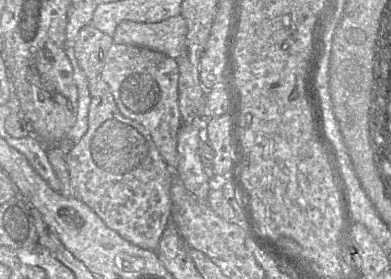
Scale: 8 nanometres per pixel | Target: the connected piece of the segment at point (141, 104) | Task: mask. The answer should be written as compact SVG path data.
M114 42L108 51L101 77L108 84L120 112L125 117L142 124L151 133L163 159L175 171L179 163L178 135L183 125L179 108L177 60L143 46Z

